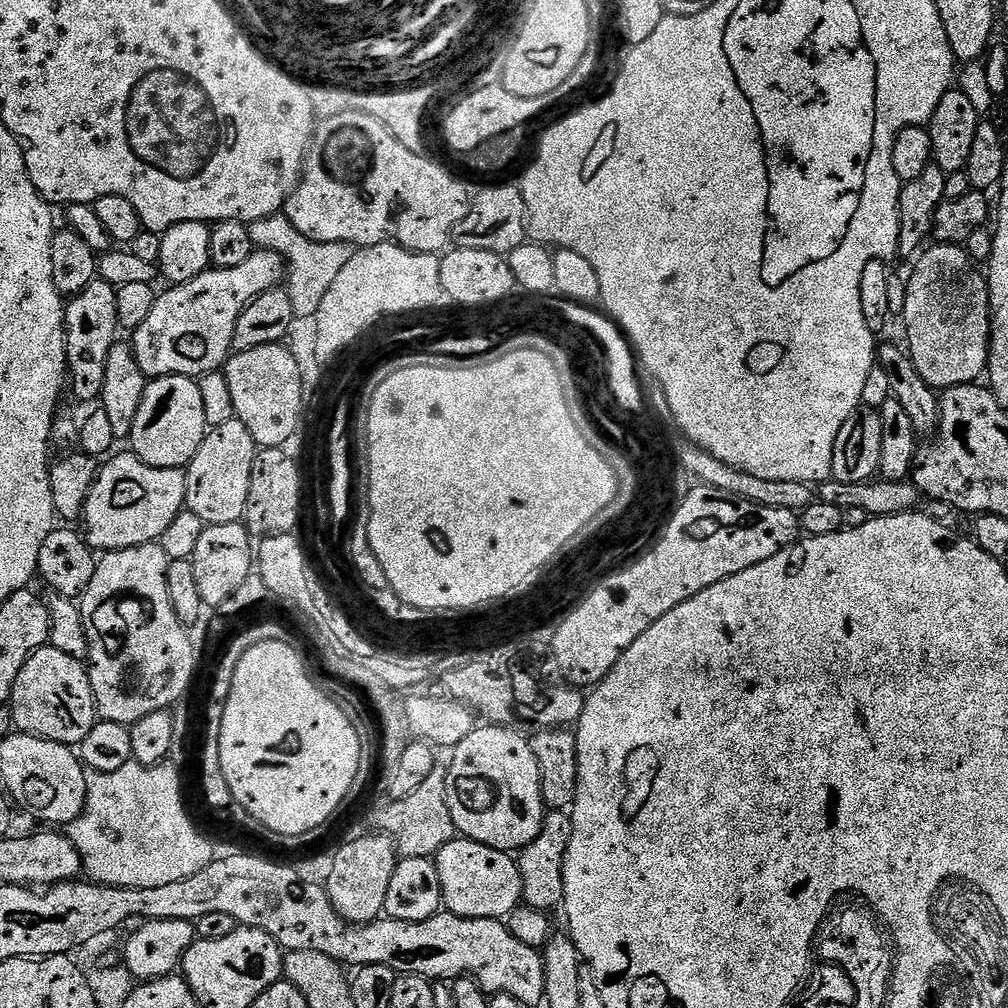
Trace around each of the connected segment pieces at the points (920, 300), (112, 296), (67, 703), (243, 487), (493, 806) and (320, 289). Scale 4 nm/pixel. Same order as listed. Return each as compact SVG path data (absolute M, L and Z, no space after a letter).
M933 243L919 253L916 262L916 269L908 280L908 293L904 296L904 332L908 335L906 351L914 362L914 370L918 370L934 390L975 384L985 375L992 341L992 307L988 301L985 273L976 272L977 265L968 257L967 247L959 243Z
M95 278L84 290L67 301L64 333L68 355L68 384L70 392L78 399L99 401L102 386L106 383L106 362L110 359L110 350L118 342L116 332L120 331L116 288L106 281Z
M57 648L38 649L29 656L26 666L22 666L18 682L14 682L10 713L15 727L21 732L59 744L79 746L98 722L87 667Z
M238 419L222 422L222 426L211 429L205 435L202 446L186 465L186 508L201 521L201 525L222 522L241 523L250 498L250 474L254 470L254 458L258 446L250 438L250 430Z
M491 722L483 726L473 728L470 734L466 734L466 738L462 738L460 744L451 749L452 761L446 764L450 818L454 818L454 826L463 839L516 854L538 839L546 815L538 758L534 758L531 739L520 733L523 731Z
M277 214L258 218L248 224L250 242L257 249L278 254L286 265L286 291L292 296L296 317L310 318L318 314L318 306L322 306L322 298L326 298L326 290L334 286L334 278L338 278L338 270L350 262L354 251L353 245L338 242L314 242L300 234L294 228L294 222L286 214Z

